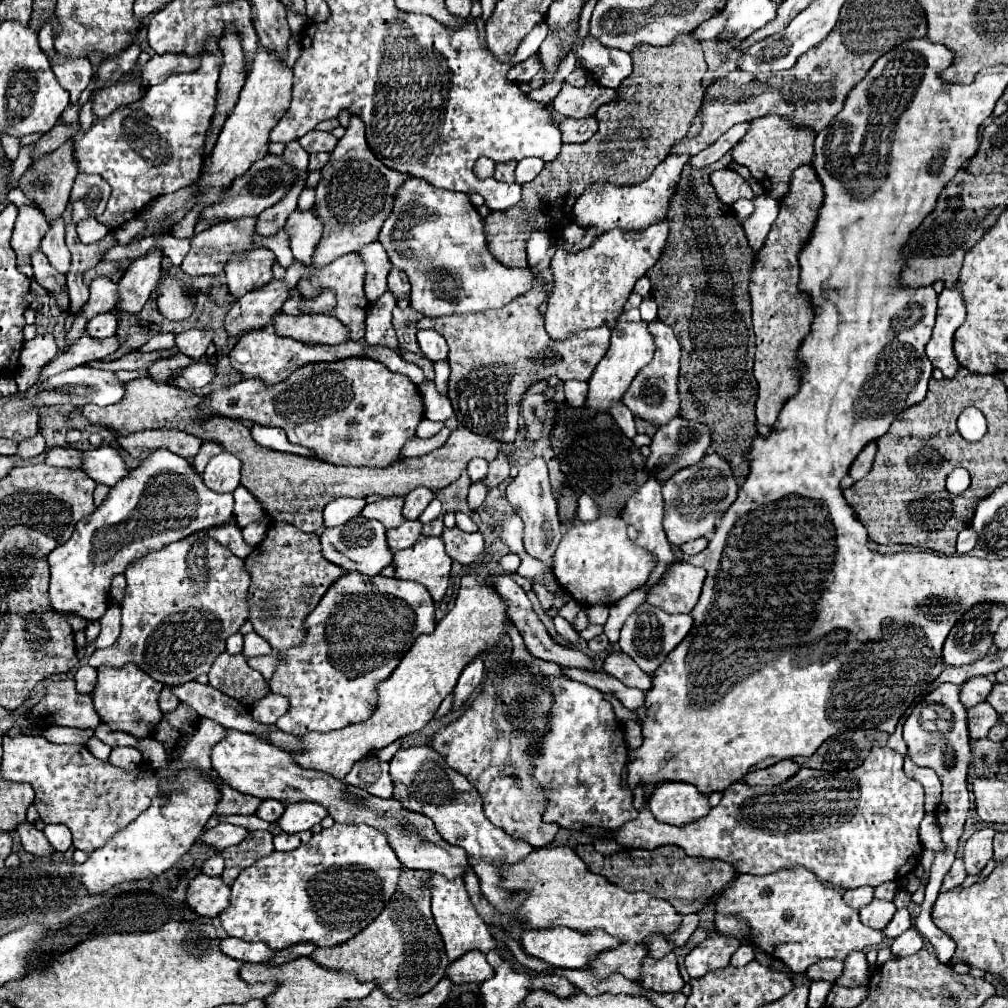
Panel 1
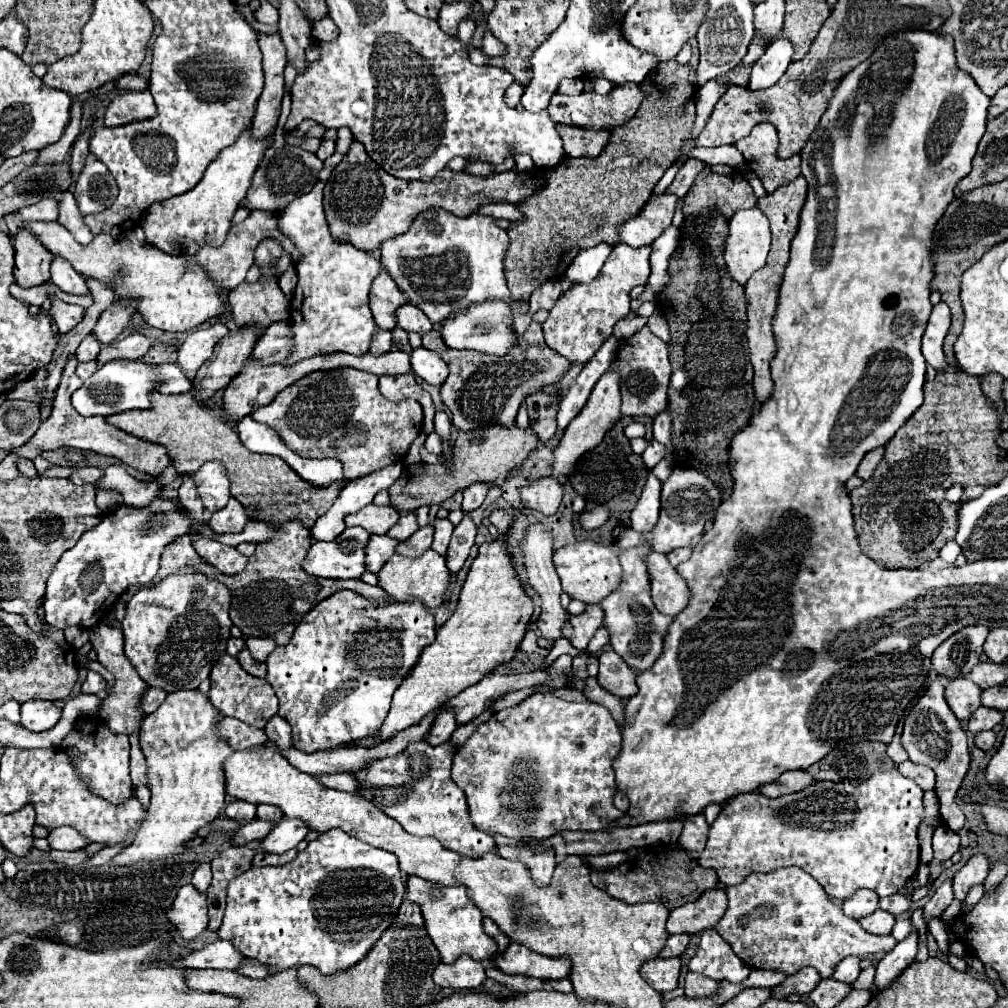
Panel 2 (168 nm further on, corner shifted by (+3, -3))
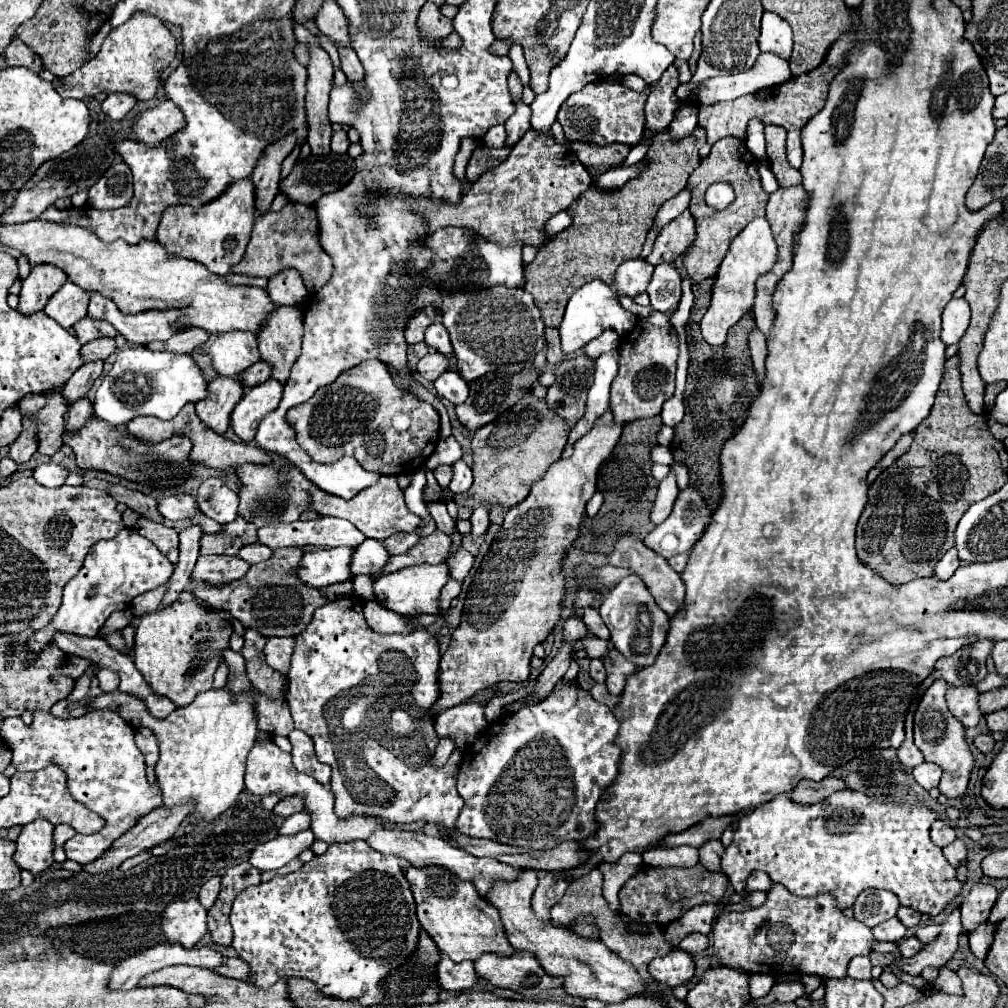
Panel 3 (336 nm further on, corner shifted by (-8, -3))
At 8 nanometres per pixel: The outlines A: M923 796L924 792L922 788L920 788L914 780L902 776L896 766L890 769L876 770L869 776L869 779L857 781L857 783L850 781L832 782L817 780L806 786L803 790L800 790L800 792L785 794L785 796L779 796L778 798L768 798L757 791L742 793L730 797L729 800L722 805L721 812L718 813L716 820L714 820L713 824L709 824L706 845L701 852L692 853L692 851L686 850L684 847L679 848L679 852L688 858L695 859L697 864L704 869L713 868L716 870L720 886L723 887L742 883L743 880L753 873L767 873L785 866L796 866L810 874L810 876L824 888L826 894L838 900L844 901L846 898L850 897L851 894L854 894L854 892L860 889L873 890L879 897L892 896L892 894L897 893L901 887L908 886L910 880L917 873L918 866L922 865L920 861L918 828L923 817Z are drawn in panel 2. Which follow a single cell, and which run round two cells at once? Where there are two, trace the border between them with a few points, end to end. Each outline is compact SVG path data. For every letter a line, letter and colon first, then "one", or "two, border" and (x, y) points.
A: one

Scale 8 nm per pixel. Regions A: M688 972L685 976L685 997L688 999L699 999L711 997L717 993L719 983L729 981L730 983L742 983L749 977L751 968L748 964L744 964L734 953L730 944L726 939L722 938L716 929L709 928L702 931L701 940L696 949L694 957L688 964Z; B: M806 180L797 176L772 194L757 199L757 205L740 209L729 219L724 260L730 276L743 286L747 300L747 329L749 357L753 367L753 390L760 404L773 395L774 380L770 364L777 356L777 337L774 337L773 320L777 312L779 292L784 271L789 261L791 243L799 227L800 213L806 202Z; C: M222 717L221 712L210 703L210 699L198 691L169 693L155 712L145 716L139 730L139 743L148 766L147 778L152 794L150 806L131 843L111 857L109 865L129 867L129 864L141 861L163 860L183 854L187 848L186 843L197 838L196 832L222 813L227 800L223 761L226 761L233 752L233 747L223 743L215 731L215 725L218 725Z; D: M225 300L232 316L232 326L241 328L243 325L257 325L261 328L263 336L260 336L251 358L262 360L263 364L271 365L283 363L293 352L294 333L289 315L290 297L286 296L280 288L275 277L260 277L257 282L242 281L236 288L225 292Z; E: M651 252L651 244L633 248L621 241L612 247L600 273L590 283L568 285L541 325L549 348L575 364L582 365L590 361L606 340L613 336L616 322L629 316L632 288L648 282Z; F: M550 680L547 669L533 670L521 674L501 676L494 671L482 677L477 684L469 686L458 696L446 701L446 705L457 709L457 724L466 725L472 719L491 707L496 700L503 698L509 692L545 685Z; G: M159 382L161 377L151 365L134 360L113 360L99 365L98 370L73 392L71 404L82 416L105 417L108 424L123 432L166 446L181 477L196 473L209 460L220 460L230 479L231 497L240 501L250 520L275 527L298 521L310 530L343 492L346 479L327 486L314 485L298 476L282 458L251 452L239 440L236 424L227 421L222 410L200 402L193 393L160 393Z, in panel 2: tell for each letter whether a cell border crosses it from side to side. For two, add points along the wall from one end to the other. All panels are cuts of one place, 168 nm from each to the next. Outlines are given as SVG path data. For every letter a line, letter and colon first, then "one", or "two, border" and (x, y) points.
A: two, border (688, 971), (701, 973), (711, 977), (718, 983)
B: two, border (757, 204), (769, 224), (770, 247), (765, 263), (748, 277), (744, 286)
C: one
D: two, border (289, 319), (273, 321), (265, 328), (264, 333)
E: one
F: one
G: two, border (157, 390), (153, 390), (148, 395), (150, 405), (147, 408), (126, 409), (105, 417)

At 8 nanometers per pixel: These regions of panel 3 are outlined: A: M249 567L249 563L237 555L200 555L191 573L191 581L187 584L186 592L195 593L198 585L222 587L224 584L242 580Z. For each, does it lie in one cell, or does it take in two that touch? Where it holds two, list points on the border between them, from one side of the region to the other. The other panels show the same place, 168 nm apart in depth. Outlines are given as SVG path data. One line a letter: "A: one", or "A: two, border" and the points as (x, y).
A: one

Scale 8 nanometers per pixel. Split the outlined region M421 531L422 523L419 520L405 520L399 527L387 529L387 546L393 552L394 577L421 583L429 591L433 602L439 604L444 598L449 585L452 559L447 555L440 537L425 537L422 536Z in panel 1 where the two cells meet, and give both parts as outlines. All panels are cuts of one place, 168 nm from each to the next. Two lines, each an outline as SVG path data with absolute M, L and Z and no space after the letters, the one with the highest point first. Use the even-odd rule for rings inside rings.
M405 520L399 527L389 528L386 531L387 546L393 552L412 547L422 537L422 523L419 520Z
M422 536L412 547L396 551L392 565L395 578L421 583L435 604L445 596L449 585L452 559L440 537Z

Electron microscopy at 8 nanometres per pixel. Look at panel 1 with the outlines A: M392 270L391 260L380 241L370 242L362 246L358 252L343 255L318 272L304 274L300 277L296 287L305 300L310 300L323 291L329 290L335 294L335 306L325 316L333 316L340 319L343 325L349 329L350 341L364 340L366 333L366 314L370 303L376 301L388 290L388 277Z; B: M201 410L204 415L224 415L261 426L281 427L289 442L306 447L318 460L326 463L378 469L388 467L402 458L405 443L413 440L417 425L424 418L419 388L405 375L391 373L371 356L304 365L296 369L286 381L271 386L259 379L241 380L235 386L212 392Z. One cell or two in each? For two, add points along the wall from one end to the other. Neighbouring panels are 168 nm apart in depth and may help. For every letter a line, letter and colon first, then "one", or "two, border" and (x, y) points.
A: two, border (358, 251), (358, 255), (364, 262), (366, 269), (363, 290), (370, 302)
B: one

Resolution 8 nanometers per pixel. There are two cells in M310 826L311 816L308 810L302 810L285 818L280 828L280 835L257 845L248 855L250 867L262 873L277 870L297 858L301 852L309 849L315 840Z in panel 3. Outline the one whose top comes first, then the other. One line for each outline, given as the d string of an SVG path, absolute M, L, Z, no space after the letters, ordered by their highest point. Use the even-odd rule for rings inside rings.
M308 810L297 812L288 818L285 818L280 828L280 835L294 835L307 831L311 826L311 816Z
M311 829L294 835L277 835L271 841L259 844L248 855L250 867L260 873L277 870L297 858L301 852L309 849L315 840Z

